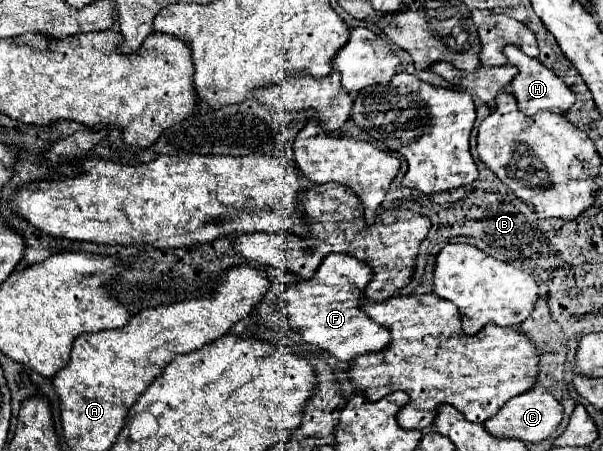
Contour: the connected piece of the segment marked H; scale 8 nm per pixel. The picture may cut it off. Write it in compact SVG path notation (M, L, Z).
M528 56L526 66L520 68L518 76L510 84L510 90L518 100L518 108L526 112L526 116L534 116L544 110L566 114L576 102L572 90L562 78L542 66L540 60L532 60Z

